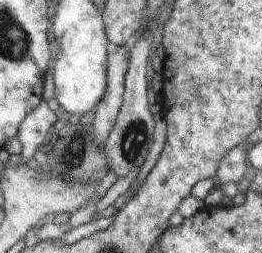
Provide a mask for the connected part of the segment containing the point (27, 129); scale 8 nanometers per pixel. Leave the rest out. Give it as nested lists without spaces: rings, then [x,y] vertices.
[[[40,101],[21,122],[17,130],[17,139],[22,145],[20,154],[23,163],[27,163],[39,149],[47,132],[54,131],[55,125],[59,125],[58,115],[49,108],[47,102]]]

